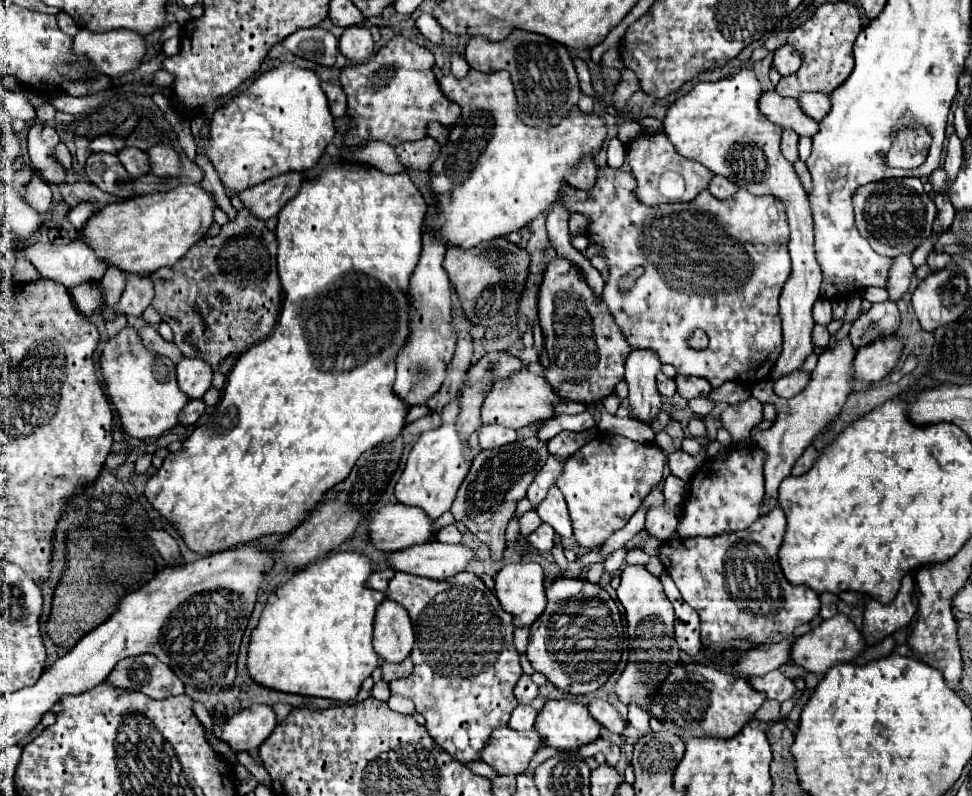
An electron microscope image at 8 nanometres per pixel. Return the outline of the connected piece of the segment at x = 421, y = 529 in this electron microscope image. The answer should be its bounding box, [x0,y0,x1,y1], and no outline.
[369,503,433,551]

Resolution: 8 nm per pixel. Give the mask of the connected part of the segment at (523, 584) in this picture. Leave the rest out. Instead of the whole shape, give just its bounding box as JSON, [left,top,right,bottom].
[495,563,545,627]

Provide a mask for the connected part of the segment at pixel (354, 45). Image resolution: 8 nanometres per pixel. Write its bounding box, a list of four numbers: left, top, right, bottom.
[339,27,373,63]

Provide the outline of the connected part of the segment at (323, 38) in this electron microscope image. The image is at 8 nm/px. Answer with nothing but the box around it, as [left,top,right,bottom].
[283,27,337,67]

